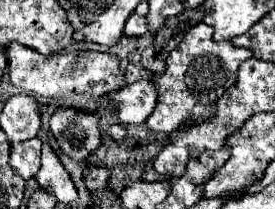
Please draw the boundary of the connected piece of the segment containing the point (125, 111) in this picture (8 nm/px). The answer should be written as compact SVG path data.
M139 80L135 84L127 84L119 92L109 94L109 98L117 102L115 114L121 124L141 124L155 108L157 88L147 80Z

